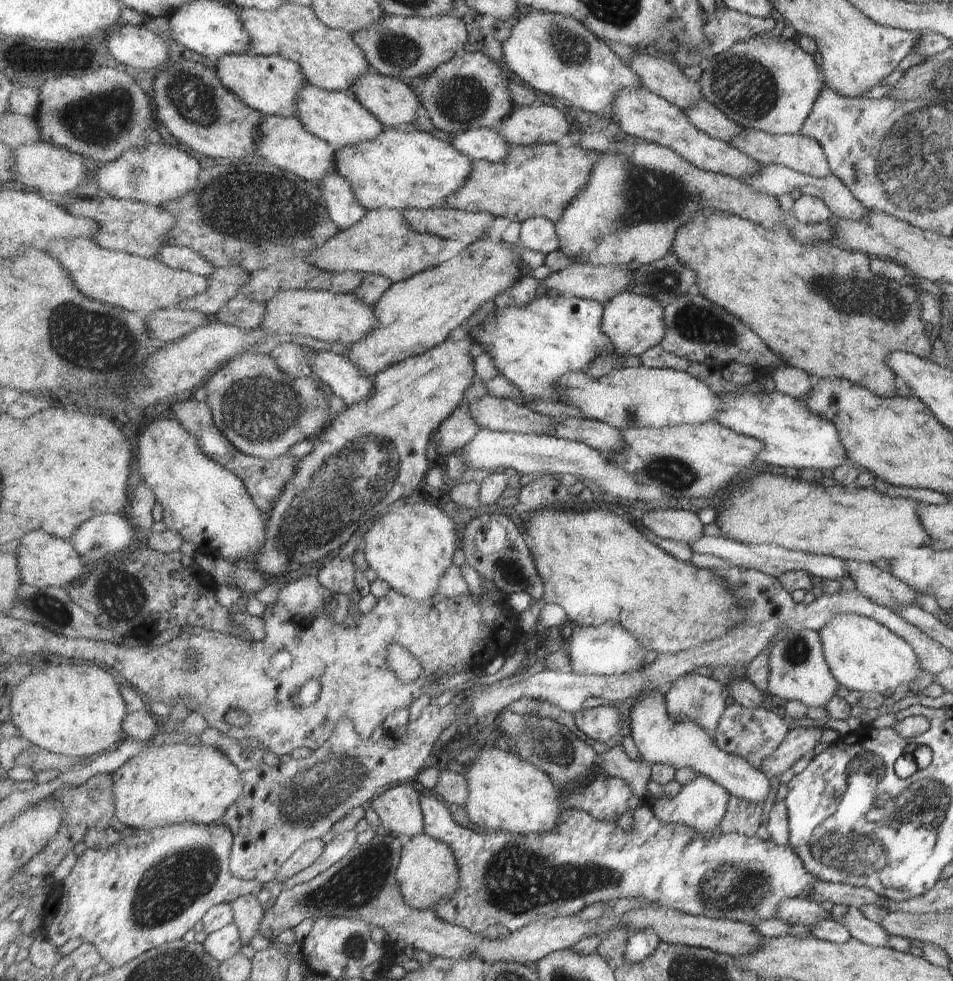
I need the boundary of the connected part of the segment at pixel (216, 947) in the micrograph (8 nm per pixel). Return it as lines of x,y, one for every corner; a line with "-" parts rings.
234,924
225,926
217,933
212,933
203,939
205,950
216,957
221,963
226,962
229,958
242,951
241,934
239,928

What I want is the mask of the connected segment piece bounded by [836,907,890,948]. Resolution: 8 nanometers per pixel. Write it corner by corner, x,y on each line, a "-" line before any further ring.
837,908
836,911
839,914
839,923
845,926
852,939
875,948
889,948
887,946
889,934
877,923
864,918
857,908

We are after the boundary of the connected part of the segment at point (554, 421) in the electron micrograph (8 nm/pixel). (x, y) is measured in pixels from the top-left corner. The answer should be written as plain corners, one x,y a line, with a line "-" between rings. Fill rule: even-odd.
486,395
463,403
471,408
471,416
481,429
541,436
559,426
559,418
545,416
510,399

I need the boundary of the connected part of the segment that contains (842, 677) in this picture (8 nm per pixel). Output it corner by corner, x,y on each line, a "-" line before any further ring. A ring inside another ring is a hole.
836,614
816,634
831,676
847,690
874,694
879,699
883,693
893,693
899,685
910,688
917,682
918,674
919,679
922,675
923,668
913,648
887,628
863,616

